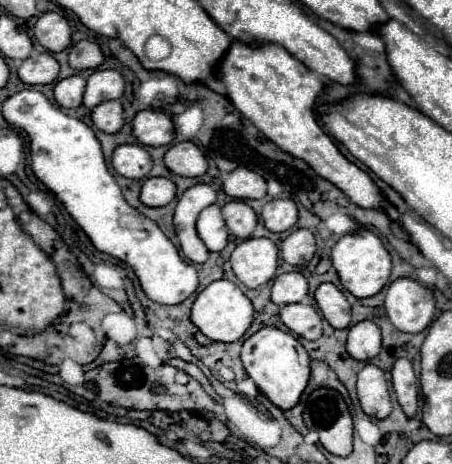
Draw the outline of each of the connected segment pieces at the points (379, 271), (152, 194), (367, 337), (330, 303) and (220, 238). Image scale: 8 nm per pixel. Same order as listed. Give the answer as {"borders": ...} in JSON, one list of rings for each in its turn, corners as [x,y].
{"borders":[[[[358,231],[352,235],[344,235],[334,247],[332,247],[332,263],[340,277],[340,283],[346,291],[350,291],[358,299],[366,299],[376,295],[390,277],[390,255],[382,241],[372,231]]],[[[150,177],[142,185],[140,201],[146,207],[164,207],[174,199],[174,195],[176,195],[176,187],[174,187],[174,183],[170,179]]],[[[360,321],[350,327],[346,351],[352,359],[368,361],[380,353],[380,329],[374,321]]],[[[322,283],[314,299],[324,315],[324,319],[334,327],[334,329],[346,329],[350,325],[350,305],[340,289],[336,289],[332,283]]],[[[208,205],[198,215],[198,237],[206,245],[208,251],[222,251],[228,243],[228,229],[222,219],[222,211],[218,205]]]]}

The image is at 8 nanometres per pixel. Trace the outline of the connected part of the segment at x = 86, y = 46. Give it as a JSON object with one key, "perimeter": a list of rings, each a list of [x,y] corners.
{"perimeter":[[[78,41],[70,47],[68,65],[72,69],[96,69],[104,61],[100,47],[92,41]]]}

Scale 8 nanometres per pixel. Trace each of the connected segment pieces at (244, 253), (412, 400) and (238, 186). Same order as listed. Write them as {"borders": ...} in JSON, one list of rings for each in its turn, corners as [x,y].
{"borders":[[[[246,239],[230,255],[230,265],[240,283],[256,289],[268,283],[278,267],[278,249],[270,239]]],[[[396,359],[390,373],[392,373],[392,387],[398,403],[402,405],[404,413],[412,417],[418,405],[418,381],[412,371],[412,363],[408,359]]],[[[236,167],[228,173],[222,189],[232,199],[262,199],[266,195],[266,181],[246,167]]]]}

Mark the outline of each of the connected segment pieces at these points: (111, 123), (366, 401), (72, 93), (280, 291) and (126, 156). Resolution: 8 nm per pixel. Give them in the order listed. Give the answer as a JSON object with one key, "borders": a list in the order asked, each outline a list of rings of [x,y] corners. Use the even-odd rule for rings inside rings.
{"borders":[[[[102,101],[92,109],[94,125],[104,133],[118,133],[124,125],[122,103],[120,101]]],[[[366,365],[360,373],[358,373],[358,399],[362,405],[362,411],[370,417],[376,419],[386,419],[392,411],[392,401],[390,401],[390,393],[388,393],[388,383],[384,377],[384,371],[374,367],[374,365]]],[[[78,75],[66,77],[56,83],[54,99],[60,107],[80,107],[84,87],[86,87],[86,81],[82,77],[78,77]]],[[[298,271],[284,273],[272,281],[272,301],[280,307],[300,303],[306,295],[308,295],[308,281]]],[[[120,145],[114,149],[112,167],[128,179],[142,179],[152,169],[152,157],[140,145]]]]}

